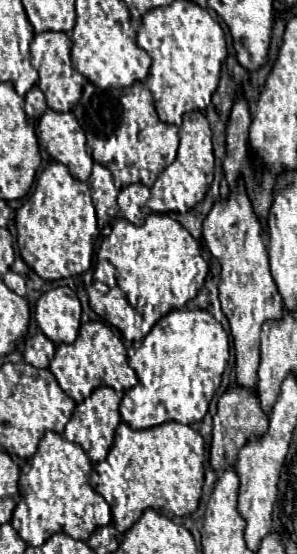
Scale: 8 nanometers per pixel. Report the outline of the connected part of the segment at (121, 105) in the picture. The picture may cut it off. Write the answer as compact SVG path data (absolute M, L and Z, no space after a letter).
M137 81L125 89L99 89L89 83L83 89L81 109L81 121L87 143L93 149L93 161L111 171L117 189L133 183L151 187L159 173L173 163L179 147L177 127L157 117L153 95L145 83Z

